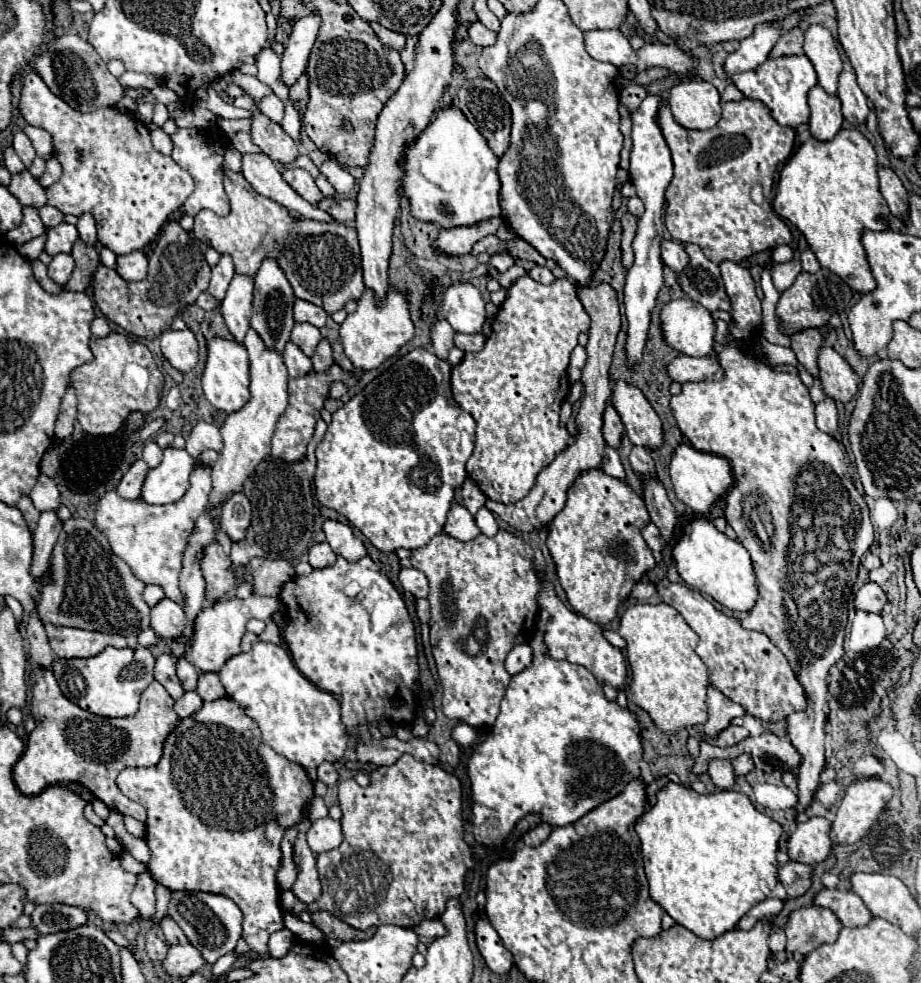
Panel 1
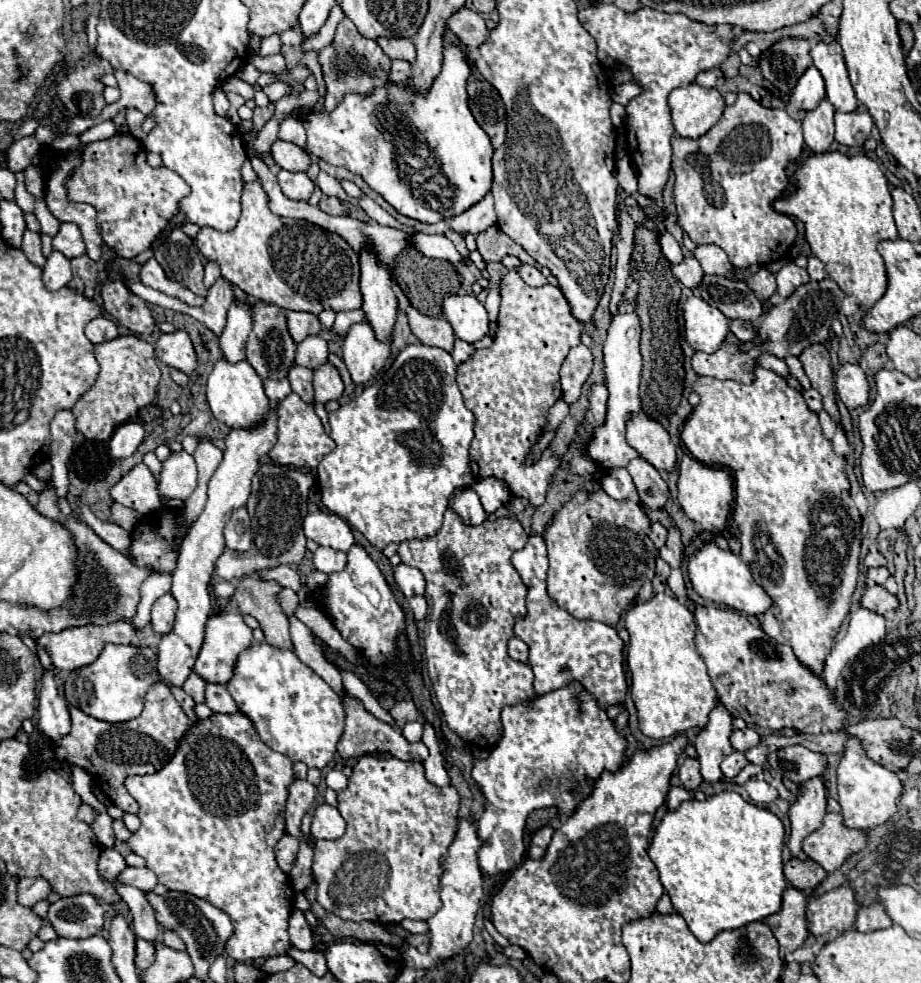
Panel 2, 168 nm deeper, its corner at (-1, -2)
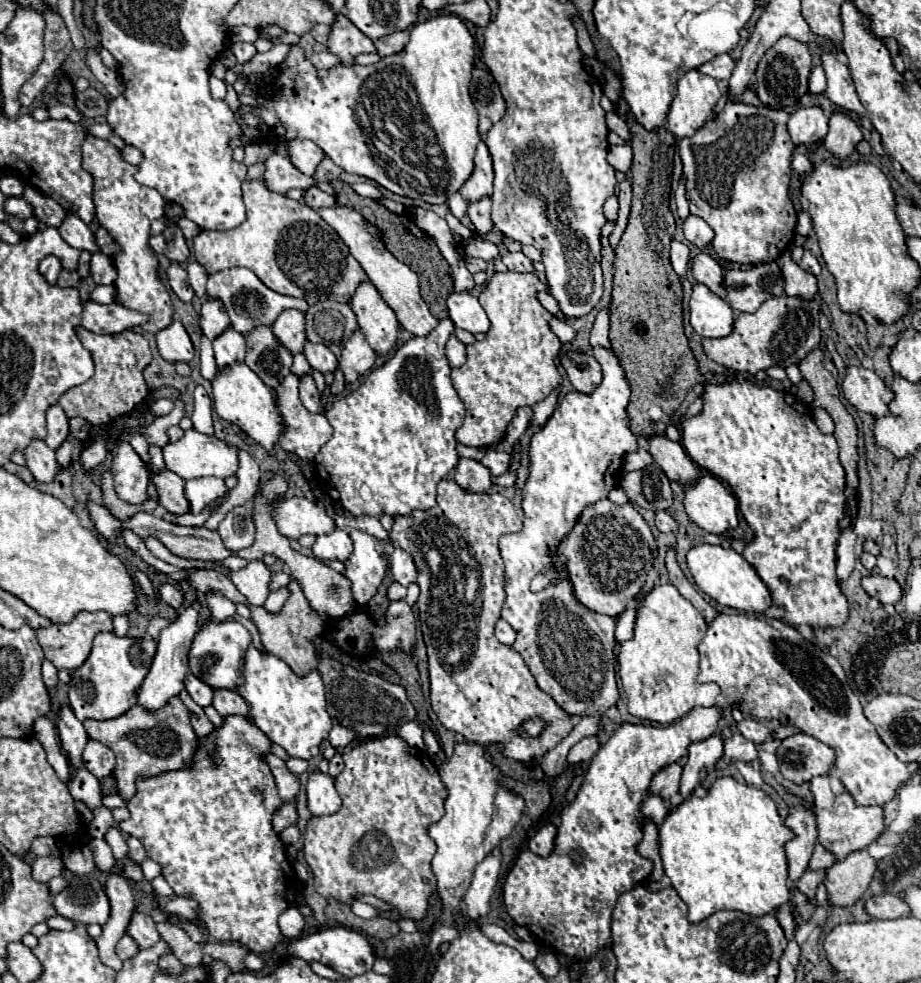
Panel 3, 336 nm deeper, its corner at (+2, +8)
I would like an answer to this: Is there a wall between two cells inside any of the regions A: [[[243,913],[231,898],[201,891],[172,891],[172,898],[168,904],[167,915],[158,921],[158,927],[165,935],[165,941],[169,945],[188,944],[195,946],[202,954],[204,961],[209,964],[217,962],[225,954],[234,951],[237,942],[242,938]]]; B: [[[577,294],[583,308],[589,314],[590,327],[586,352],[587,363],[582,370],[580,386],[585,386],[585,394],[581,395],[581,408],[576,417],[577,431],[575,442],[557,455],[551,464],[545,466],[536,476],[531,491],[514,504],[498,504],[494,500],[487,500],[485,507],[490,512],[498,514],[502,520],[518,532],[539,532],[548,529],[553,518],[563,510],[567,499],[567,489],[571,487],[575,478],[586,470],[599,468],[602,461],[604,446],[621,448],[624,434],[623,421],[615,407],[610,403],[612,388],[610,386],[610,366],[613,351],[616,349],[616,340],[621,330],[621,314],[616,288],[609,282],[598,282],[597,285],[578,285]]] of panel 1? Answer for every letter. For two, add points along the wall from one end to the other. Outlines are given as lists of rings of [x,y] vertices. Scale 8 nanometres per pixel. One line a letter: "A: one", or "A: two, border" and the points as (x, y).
A: two, border (167, 915), (184, 933), (188, 942)
B: two, border (609, 403), (604, 408), (602, 414), (601, 433), (606, 445)

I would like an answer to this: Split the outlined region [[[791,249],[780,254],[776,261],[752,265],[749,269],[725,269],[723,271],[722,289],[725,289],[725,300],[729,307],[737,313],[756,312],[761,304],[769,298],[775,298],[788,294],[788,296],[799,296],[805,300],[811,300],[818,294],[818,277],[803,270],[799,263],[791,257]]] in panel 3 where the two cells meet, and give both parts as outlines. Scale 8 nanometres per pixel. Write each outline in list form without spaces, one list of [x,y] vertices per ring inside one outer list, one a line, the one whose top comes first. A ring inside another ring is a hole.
[[[787,249],[776,259],[784,281],[784,294],[811,300],[818,294],[818,277],[803,270]]]
[[[773,261],[761,265],[752,265],[746,270],[725,269],[723,271],[722,289],[725,289],[725,300],[733,311],[737,311],[737,313],[753,313],[761,307],[765,300],[783,295],[784,281],[777,261]]]

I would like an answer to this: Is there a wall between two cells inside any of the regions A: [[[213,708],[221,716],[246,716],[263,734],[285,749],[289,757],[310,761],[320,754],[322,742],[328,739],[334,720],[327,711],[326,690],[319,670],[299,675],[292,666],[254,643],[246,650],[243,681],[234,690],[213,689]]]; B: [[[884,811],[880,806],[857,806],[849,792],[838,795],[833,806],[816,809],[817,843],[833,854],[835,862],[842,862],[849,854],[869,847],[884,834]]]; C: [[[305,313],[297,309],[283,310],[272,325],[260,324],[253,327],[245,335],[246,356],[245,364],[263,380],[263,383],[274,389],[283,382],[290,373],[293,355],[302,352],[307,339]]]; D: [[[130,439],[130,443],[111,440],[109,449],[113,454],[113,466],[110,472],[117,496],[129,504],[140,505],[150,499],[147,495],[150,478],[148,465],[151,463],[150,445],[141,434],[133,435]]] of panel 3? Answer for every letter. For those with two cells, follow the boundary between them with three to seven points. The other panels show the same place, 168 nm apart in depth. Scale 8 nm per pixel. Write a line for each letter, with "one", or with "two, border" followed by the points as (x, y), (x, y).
A: two, border (233, 690), (248, 705), (250, 716)
B: one
C: two, border (272, 325), (271, 329), (274, 335), (294, 354)
D: two, border (130, 443), (132, 449), (147, 465)

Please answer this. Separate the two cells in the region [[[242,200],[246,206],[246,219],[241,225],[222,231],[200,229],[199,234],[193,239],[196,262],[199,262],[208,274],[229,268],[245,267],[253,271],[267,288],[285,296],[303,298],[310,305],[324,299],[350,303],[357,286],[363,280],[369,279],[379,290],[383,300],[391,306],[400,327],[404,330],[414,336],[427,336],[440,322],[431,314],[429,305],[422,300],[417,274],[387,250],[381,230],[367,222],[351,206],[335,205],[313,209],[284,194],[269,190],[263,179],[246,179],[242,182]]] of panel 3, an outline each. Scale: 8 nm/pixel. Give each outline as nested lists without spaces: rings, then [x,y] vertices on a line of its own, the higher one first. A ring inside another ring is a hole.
[[[246,179],[242,182],[242,200],[246,206],[246,219],[241,225],[222,231],[200,229],[199,234],[193,239],[196,262],[199,262],[208,274],[229,268],[245,267],[253,271],[267,288],[285,296],[303,298],[310,305],[324,299],[344,304],[351,302],[357,286],[363,280],[368,280],[367,274],[350,254],[350,250],[336,234],[336,230],[320,218],[316,209],[269,190],[263,179]]]
[[[335,205],[334,207],[323,207],[316,209],[320,218],[323,218],[329,226],[336,230],[350,250],[350,254],[361,264],[361,269],[366,272],[370,282],[379,290],[383,300],[391,306],[397,316],[400,327],[411,332],[414,336],[427,336],[440,320],[437,320],[429,310],[429,305],[422,300],[420,284],[417,274],[406,266],[403,261],[397,260],[385,247],[382,239],[382,232],[367,222],[359,212],[346,205]]]

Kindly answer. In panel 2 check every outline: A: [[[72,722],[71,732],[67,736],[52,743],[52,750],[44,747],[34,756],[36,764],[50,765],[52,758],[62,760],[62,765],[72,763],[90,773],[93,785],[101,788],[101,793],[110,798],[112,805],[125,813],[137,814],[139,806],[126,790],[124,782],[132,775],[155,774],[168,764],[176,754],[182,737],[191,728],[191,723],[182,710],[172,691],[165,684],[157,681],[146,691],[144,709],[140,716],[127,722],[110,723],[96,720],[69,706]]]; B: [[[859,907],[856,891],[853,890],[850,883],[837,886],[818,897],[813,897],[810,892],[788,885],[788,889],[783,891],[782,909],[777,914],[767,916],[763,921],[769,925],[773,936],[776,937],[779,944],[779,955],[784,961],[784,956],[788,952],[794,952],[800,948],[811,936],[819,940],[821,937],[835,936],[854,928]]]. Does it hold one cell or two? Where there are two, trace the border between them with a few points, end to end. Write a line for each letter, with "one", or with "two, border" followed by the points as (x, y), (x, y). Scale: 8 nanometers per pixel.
A: one
B: two, border (810, 895), (805, 907), (810, 936)

